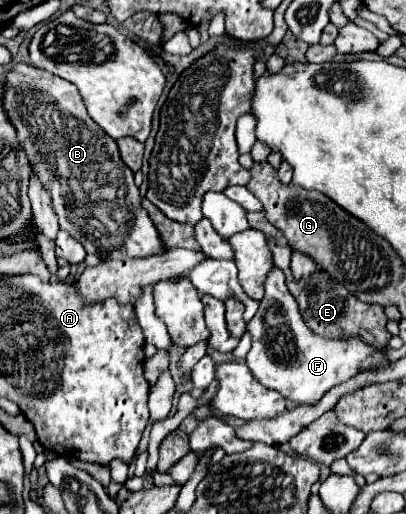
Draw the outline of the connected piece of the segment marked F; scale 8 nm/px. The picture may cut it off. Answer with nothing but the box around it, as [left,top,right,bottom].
[245,268,389,406]

